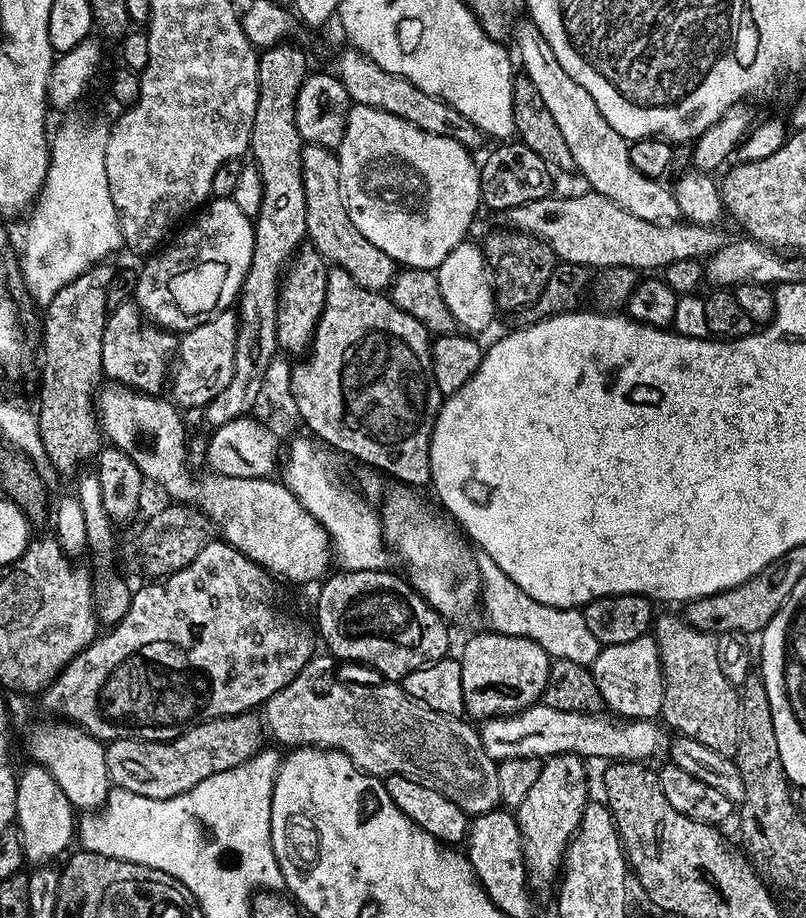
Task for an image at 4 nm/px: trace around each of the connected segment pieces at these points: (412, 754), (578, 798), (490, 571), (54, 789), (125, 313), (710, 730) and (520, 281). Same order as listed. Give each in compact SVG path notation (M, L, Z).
M320 654L313 655L294 681L263 705L265 729L271 739L273 737L286 748L328 748L346 754L356 766L372 776L403 775L426 789L436 790L470 816L493 811L500 802L495 788L497 765L485 752L479 731L475 727L472 729L471 723L462 722L463 719L443 715L410 699L399 683L380 683L384 684L366 686L328 680L324 674L323 658Z
M562 753L548 757L541 763L537 781L519 803L517 808L520 809L515 809L516 824L524 840L528 883L537 893L553 891L561 875L564 858L568 855L568 842L580 826L588 800L584 796L588 790L586 766L583 758L575 754Z
M481 555L478 563L480 565L482 608L484 604L484 616L488 619L487 627L491 631L518 638L530 638L530 642L538 642L538 646L542 646L542 650L546 650L546 654L552 660L569 660L591 665L602 646L598 638L590 634L583 611L546 606L530 598L530 594L526 594L526 590L519 588L490 557Z
M29 763L24 773L19 773L16 781L16 818L15 827L20 833L24 855L29 861L52 862L52 859L74 840L74 809L71 802L62 794L62 786L54 782L48 769Z
M129 302L129 304L120 304L111 309L108 314L108 324L104 328L104 337L102 338L102 372L105 377L109 381L115 382L117 384L123 384L129 388L135 388L136 391L147 393L147 394L156 394L159 393L161 390L160 387L165 387L166 381L169 379L170 376L170 365L173 363L174 360L174 353L177 351L178 348L178 340L173 333L169 332L168 329L159 327L151 322L149 322L144 313L141 312L139 304L135 302Z
M660 615L654 620L654 637L664 689L659 715L673 728L673 733L694 738L702 742L702 746L710 746L710 750L718 750L723 756L732 756L740 737L740 693L737 685L729 682L726 674L722 674L722 666L718 662L720 650L717 637L688 627L687 619Z
M507 230L502 234L492 232L482 247L488 262L492 291L496 294L497 309L515 310L531 305L548 287L548 280L556 268L558 258L549 244L519 230Z

